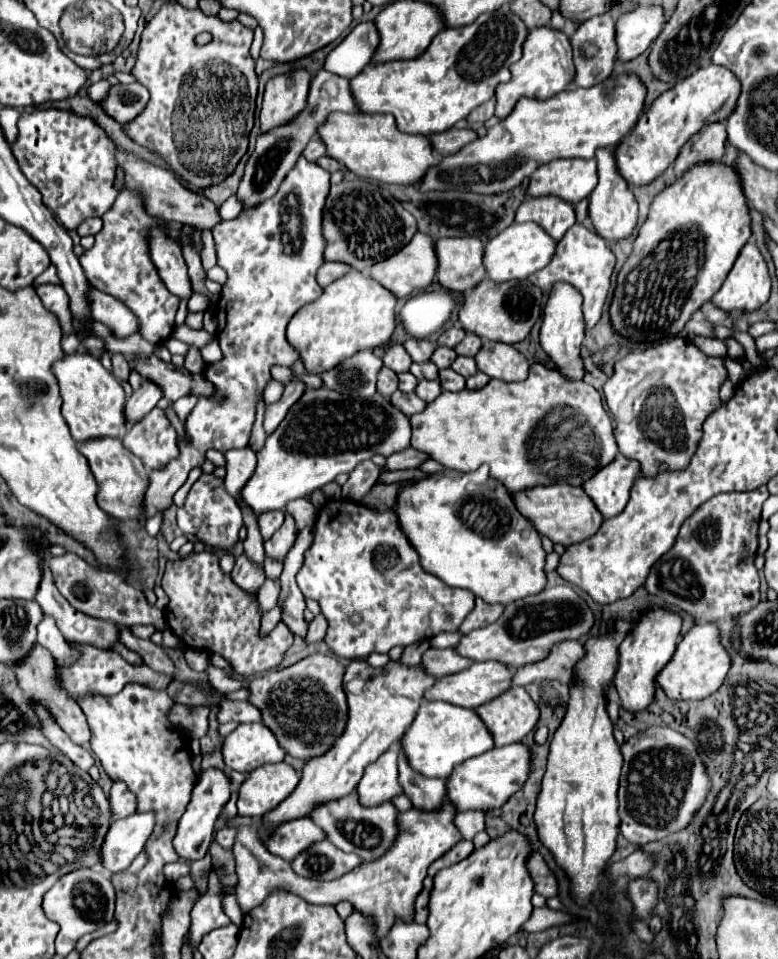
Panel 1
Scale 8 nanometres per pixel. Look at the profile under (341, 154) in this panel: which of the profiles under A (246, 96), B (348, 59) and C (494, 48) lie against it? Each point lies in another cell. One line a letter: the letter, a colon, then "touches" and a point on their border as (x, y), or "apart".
A: apart
B: apart
C: touches (394, 121)

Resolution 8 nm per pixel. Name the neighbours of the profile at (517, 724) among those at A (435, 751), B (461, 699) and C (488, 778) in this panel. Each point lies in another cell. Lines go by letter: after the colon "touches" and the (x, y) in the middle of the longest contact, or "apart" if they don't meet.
A: touches (486, 726)
B: touches (494, 698)
C: touches (508, 744)

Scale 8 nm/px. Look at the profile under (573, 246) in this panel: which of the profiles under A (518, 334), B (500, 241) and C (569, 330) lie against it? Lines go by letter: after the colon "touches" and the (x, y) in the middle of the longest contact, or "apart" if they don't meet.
A: touches (537, 286)
B: touches (547, 265)
C: touches (579, 294)

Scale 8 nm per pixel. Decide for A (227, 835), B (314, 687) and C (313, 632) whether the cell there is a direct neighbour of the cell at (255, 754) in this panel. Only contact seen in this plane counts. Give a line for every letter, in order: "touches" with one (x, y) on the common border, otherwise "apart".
A: apart
B: touches (275, 738)
C: apart

